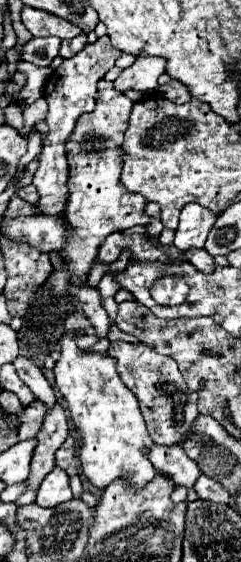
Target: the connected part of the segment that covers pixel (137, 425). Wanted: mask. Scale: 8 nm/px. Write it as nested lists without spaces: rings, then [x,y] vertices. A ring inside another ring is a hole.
[[[73,332],[63,334],[59,338],[61,358],[55,364],[53,372],[57,388],[63,394],[71,420],[81,436],[81,470],[87,476],[87,480],[99,490],[107,488],[117,478],[123,478],[129,488],[139,490],[145,484],[149,484],[151,478],[157,476],[157,470],[143,454],[143,450],[153,446],[155,442],[149,438],[137,398],[121,382],[113,358],[93,352],[83,354],[77,348],[77,338],[79,336],[75,336]]]

